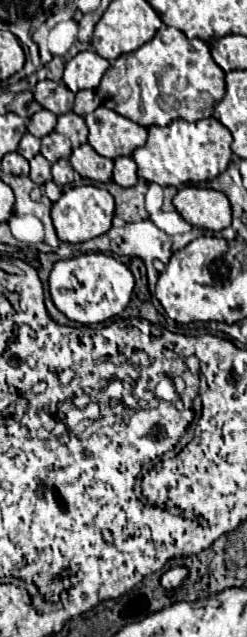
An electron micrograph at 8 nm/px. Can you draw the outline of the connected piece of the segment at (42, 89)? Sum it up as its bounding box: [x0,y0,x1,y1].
[34,80,74,116]

